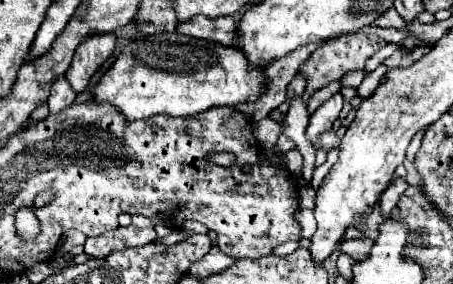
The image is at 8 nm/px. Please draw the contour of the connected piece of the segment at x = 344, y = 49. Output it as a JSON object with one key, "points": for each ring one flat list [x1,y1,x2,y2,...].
{"points":[[354,33,354,35,342,35,334,41,328,41,324,45,320,45,316,49,316,53,312,53,312,57,300,67,300,73,306,77,306,91,302,95,304,101,308,101,312,97,312,93,324,85,328,85,330,81,340,81,346,73,354,71,354,67,364,67,366,61,386,43,380,41,374,35,364,35,364,33]]}

